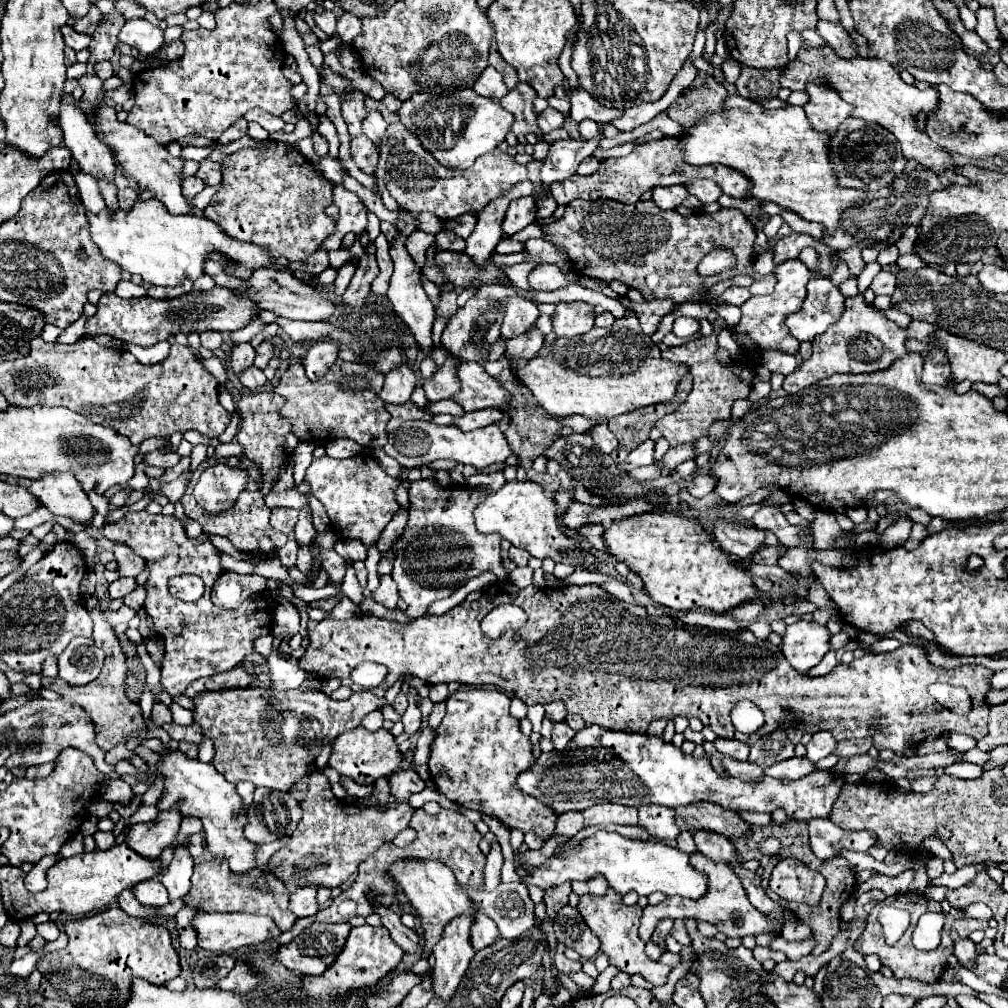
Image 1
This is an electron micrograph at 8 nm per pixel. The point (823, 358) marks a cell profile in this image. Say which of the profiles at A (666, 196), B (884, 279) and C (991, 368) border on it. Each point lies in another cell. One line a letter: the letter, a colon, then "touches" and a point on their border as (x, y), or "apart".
A: apart
B: touches (874, 277)
C: touches (932, 336)

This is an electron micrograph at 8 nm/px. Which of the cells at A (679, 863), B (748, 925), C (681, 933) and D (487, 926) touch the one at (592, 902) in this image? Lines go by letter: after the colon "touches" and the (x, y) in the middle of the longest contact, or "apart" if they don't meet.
A: touches (615, 889)
B: touches (638, 928)
C: apart
D: apart

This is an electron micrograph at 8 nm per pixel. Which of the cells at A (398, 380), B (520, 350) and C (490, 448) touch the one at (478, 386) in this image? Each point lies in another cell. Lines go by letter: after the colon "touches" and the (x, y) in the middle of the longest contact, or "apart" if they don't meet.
A: apart
B: apart
C: apart

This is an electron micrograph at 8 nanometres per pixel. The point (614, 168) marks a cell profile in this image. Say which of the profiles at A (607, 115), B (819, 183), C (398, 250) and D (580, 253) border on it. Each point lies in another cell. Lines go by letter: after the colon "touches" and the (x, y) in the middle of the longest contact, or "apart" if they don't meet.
A: apart
B: touches (715, 163)
C: apart
D: touches (603, 198)

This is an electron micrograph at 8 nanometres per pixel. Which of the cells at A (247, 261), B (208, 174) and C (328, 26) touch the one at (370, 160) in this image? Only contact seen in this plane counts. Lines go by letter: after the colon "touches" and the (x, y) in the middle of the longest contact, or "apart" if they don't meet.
A: apart
B: apart
C: apart

